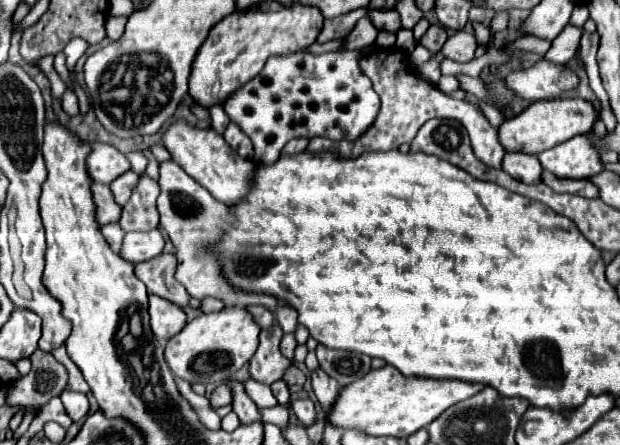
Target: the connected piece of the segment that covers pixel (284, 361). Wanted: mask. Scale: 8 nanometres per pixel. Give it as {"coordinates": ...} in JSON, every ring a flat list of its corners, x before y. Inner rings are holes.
{"coordinates":[[262,330,260,332,260,346,256,354,250,360,250,378,258,380,262,384,274,384,282,378,286,368,292,364,288,358,284,358,278,350,278,344,282,340,282,330]]}

